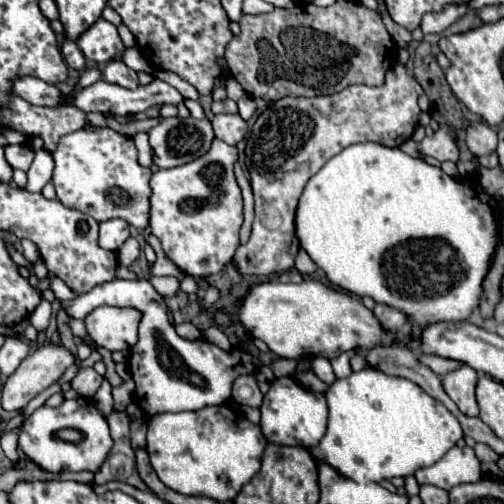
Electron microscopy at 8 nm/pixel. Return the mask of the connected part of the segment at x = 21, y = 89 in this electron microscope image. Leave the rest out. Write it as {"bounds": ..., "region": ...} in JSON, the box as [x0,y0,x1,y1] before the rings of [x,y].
{"bounds":[11,77,71,107],"region":[[[17,77],[13,79],[11,93],[25,99],[31,105],[41,105],[41,107],[57,107],[63,103],[71,103],[71,99],[61,99],[61,93],[55,85],[49,85],[37,77]]]}

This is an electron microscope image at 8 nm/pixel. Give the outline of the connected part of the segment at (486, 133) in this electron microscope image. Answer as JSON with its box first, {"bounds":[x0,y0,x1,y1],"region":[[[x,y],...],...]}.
{"bounds":[467,123,497,155],"region":[[[471,123],[467,127],[467,147],[473,155],[491,155],[497,149],[497,133],[485,123]]]}

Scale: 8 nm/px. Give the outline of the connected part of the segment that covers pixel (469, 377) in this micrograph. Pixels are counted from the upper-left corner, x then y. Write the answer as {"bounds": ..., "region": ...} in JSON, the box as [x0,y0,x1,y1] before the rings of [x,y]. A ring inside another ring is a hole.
{"bounds":[443,365,479,415],"region":[[[461,365],[459,369],[443,377],[443,387],[447,395],[467,415],[479,415],[479,407],[475,401],[475,385],[477,385],[477,373],[469,365]]]}

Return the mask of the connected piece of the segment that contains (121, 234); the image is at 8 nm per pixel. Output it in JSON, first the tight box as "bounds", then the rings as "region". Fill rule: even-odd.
{"bounds":[99,219,131,251],"region":[[[109,219],[109,221],[103,221],[99,227],[101,227],[99,229],[99,245],[103,249],[117,251],[131,235],[129,223],[123,219]]]}

